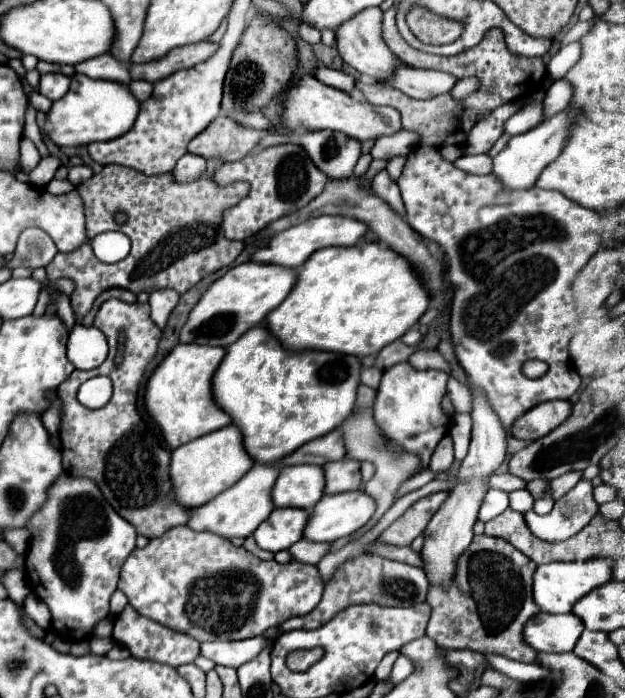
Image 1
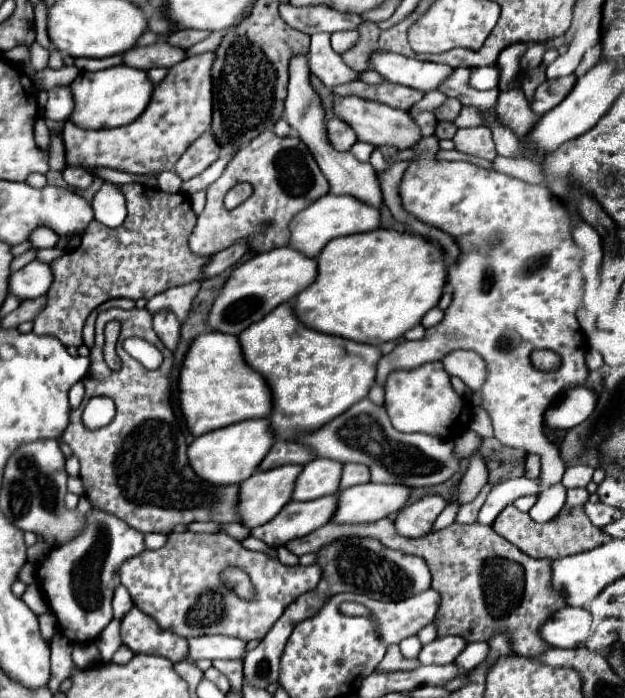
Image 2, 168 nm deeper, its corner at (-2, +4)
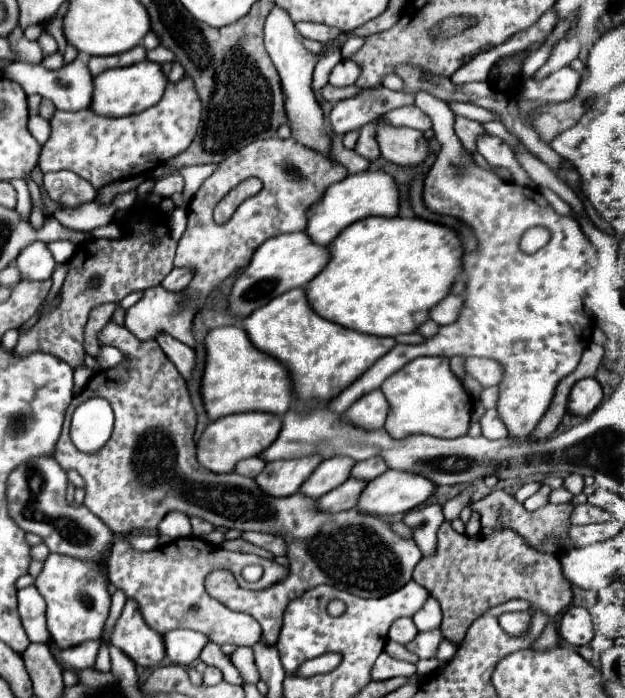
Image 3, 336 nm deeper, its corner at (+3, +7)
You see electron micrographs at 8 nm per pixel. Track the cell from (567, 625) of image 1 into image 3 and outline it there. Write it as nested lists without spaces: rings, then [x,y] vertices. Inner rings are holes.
[[[571,606],[559,622],[559,636],[571,646],[589,644],[593,638],[593,624],[589,612],[585,608]]]

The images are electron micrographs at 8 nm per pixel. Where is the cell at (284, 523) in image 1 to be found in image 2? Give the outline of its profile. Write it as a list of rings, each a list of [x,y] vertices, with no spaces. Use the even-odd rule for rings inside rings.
[[[326,495],[314,501],[290,501],[272,521],[250,529],[250,535],[268,547],[280,547],[290,539],[308,535],[310,531],[332,521],[338,507],[338,495]]]

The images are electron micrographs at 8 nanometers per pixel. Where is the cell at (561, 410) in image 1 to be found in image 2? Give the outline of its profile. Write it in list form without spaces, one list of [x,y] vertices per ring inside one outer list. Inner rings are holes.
[[[584,385],[574,387],[564,393],[560,403],[554,403],[544,413],[544,423],[552,429],[568,431],[570,427],[576,427],[590,417],[590,411],[594,411],[594,399],[598,399],[596,391]]]

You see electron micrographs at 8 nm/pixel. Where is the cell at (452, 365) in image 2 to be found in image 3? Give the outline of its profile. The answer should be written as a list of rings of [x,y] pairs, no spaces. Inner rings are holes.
[[[467,356],[465,358],[465,372],[475,378],[481,386],[497,386],[501,380],[501,366],[489,358]]]

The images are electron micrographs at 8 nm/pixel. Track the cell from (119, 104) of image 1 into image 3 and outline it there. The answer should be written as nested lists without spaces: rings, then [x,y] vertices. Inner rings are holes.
[[[149,60],[125,68],[109,68],[99,76],[93,76],[93,100],[89,110],[95,116],[109,116],[109,118],[139,114],[161,100],[165,84],[167,76],[161,72],[161,66]]]

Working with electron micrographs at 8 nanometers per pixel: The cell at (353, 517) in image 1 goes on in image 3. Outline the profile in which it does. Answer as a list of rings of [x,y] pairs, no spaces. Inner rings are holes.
[[[387,470],[367,482],[355,508],[375,516],[409,512],[423,504],[433,494],[433,488],[435,486],[421,476]]]

